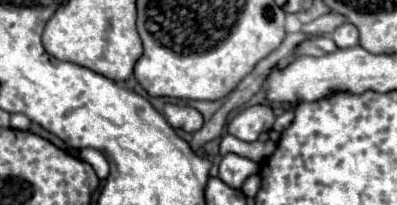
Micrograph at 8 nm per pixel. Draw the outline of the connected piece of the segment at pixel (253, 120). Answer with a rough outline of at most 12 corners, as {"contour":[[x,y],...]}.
{"contour":[[255,105],[229,121],[227,131],[253,143],[271,131],[275,115],[269,105]]}

